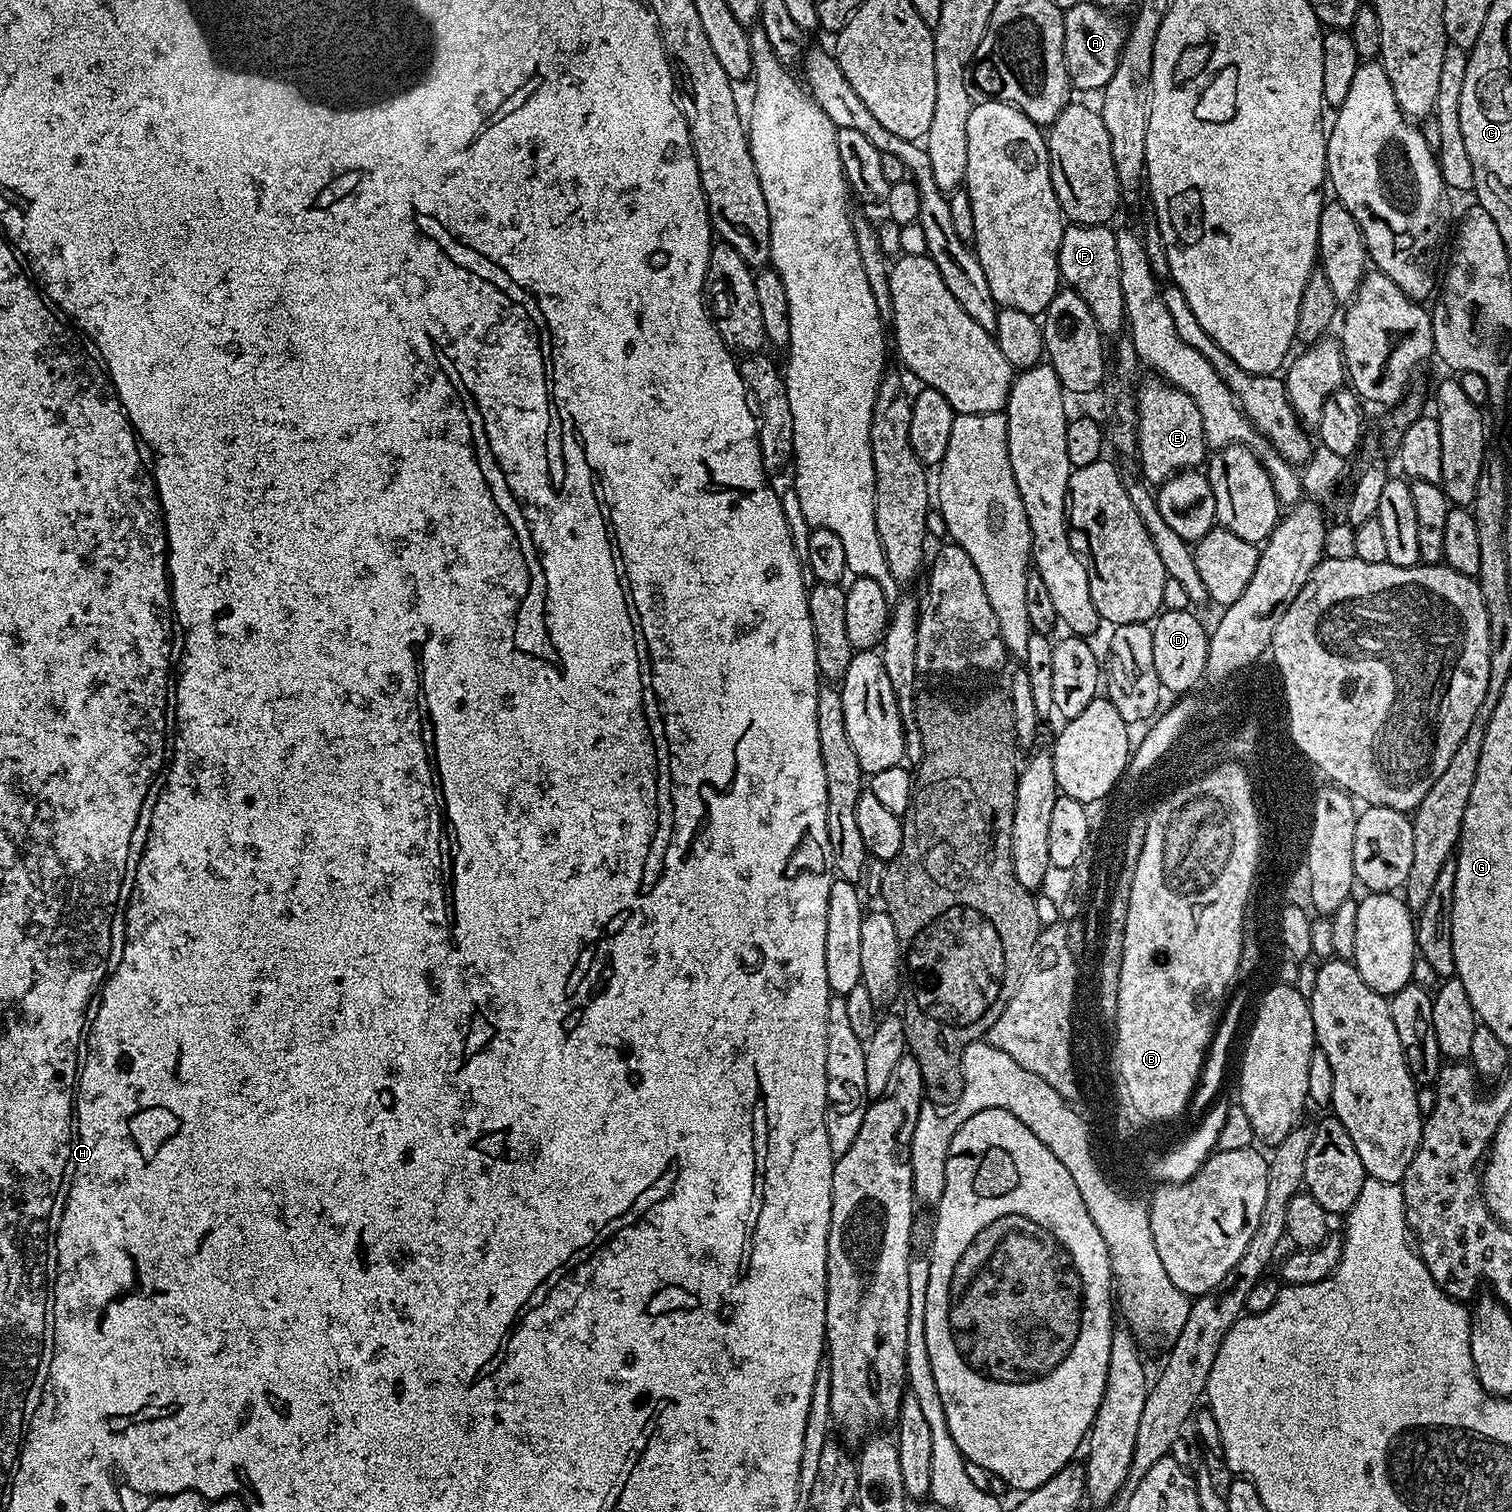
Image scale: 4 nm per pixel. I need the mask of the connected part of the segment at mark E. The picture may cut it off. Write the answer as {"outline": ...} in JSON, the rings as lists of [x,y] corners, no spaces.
{"outline":[[[1159,378],[1151,379],[1145,384],[1143,381],[1138,388],[1136,450],[1140,468],[1144,471],[1143,479],[1149,485],[1159,486],[1179,472],[1199,469],[1206,460],[1206,445],[1202,414],[1195,402],[1172,384]]]}

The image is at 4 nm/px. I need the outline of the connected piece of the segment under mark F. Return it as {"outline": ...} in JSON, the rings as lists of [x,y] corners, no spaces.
{"outline":[[[1069,223],[1062,234],[1060,275],[1063,283],[1078,293],[1086,306],[1090,306],[1090,314],[1094,314],[1101,333],[1105,337],[1116,338],[1125,331],[1126,317],[1120,289],[1118,242],[1116,232],[1110,229],[1111,227],[1098,224]]]}

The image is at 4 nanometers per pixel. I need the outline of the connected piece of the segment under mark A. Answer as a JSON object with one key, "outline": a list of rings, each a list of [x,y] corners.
{"outline":[[[1081,2],[1078,6],[1064,12],[1064,61],[1068,67],[1068,82],[1080,92],[1099,93],[1114,78],[1120,51],[1126,35],[1125,25],[1115,20],[1111,11],[1100,8],[1095,2]]]}

